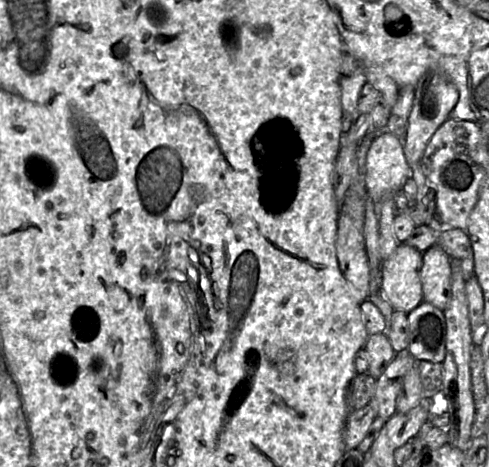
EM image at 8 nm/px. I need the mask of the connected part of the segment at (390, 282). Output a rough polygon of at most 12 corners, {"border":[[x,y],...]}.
{"border":[[399,243],[384,260],[382,287],[395,310],[423,302],[422,254]]}

